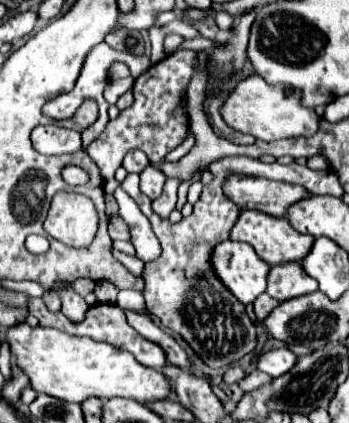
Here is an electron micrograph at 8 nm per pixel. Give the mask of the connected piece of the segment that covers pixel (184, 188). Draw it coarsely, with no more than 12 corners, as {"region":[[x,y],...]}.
{"region":[[196,174],[194,180],[182,182],[178,188],[176,209],[181,211],[187,202],[188,186],[200,180],[202,174]]}

